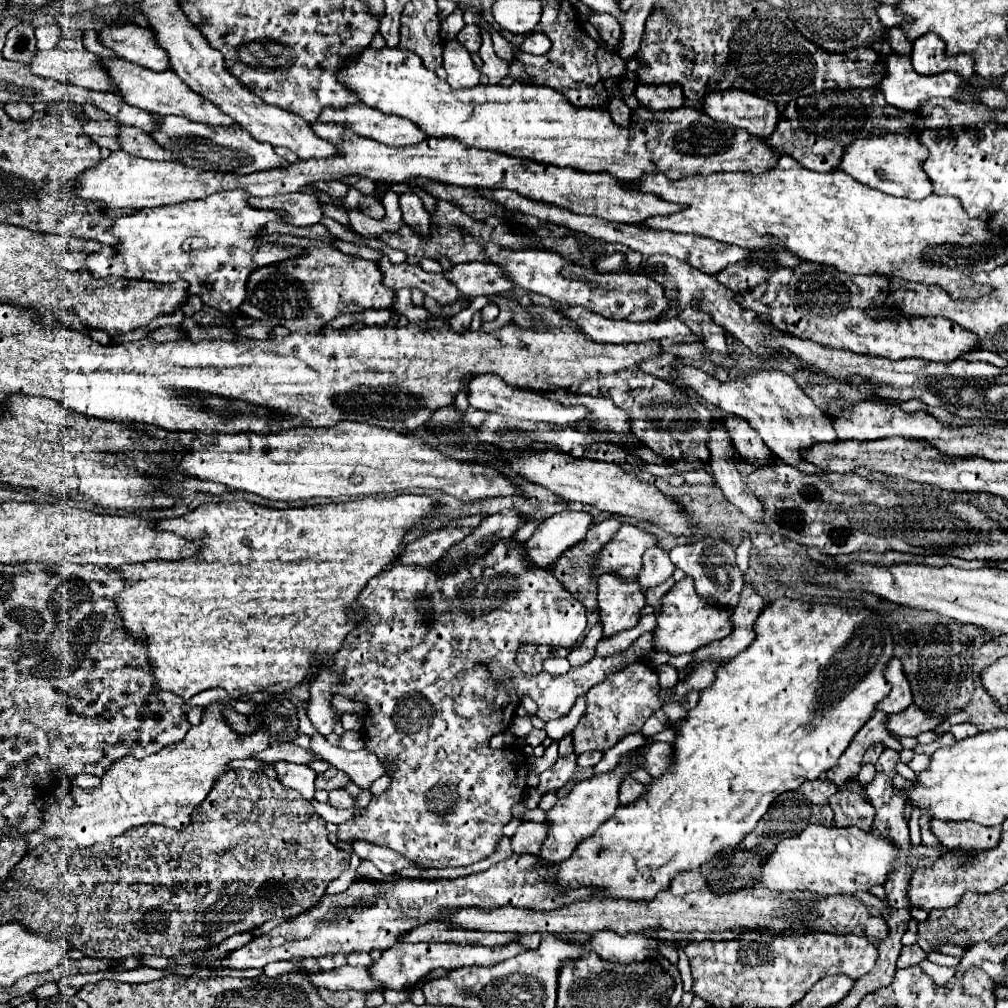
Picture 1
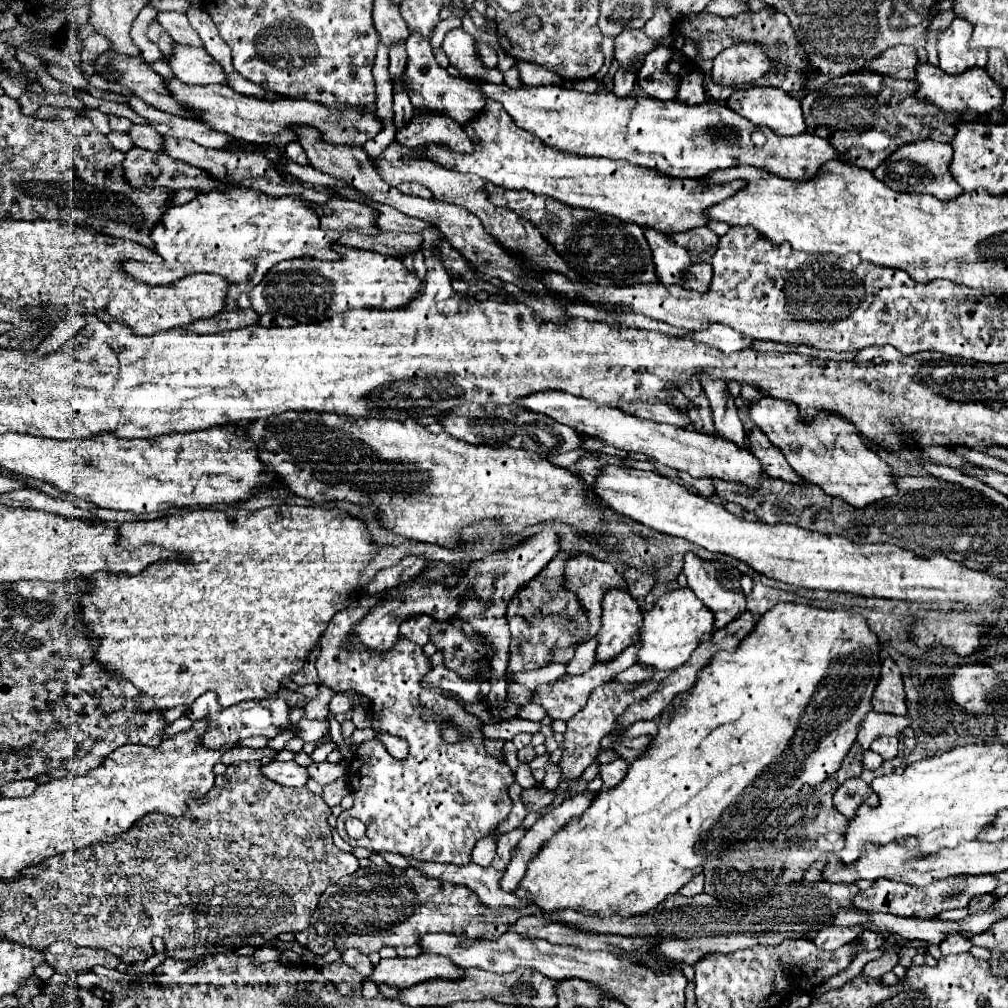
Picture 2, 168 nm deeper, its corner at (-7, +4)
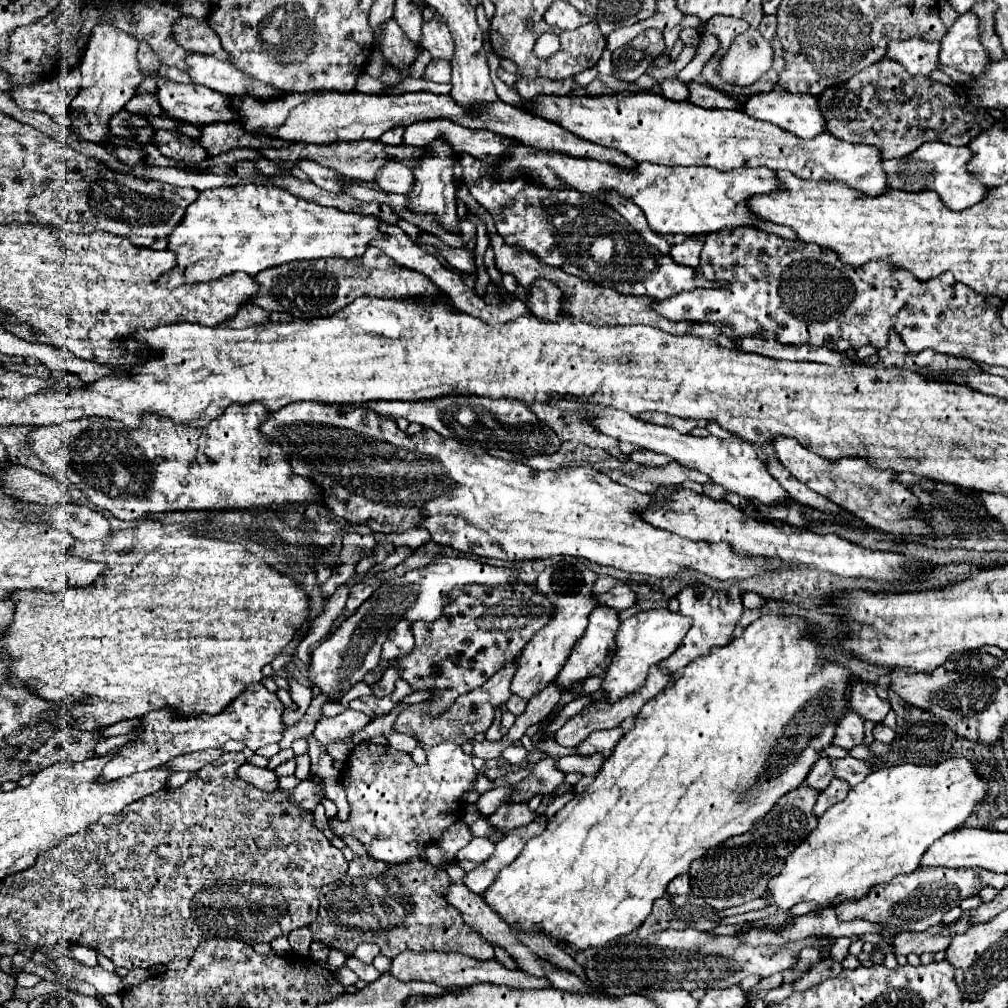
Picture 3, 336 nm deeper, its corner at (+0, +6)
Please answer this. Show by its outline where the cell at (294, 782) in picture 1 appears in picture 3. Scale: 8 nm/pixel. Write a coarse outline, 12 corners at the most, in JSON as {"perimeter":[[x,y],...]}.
{"perimeter":[[250,763],[238,767],[236,775],[262,791],[276,791],[278,777],[270,769]]}

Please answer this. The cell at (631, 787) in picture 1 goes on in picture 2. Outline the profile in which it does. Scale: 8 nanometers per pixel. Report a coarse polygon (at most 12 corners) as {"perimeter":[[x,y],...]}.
{"perimeter":[[625,759],[601,765],[599,775],[605,787],[625,779],[629,763]]}

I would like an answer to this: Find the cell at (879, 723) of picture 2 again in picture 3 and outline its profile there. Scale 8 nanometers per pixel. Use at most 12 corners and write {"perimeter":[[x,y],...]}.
{"perimeter":[[844,713],[832,745],[852,749],[864,739],[858,713]]}

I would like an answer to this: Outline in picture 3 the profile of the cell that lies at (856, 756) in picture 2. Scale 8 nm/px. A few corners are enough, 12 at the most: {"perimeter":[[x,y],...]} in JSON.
{"perimeter":[[830,759],[812,765],[804,785],[824,791],[832,781]]}

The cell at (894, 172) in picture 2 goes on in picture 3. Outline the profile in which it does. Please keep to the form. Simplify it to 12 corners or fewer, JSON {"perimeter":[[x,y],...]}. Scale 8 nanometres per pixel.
{"perimeter":[[942,141],[882,161],[892,189],[936,191],[950,209],[990,191],[970,147]]}

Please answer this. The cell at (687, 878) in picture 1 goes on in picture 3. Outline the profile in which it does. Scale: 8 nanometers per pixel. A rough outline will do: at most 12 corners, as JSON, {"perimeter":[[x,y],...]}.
{"perimeter":[[688,873],[672,879],[666,893],[688,895],[690,877]]}

